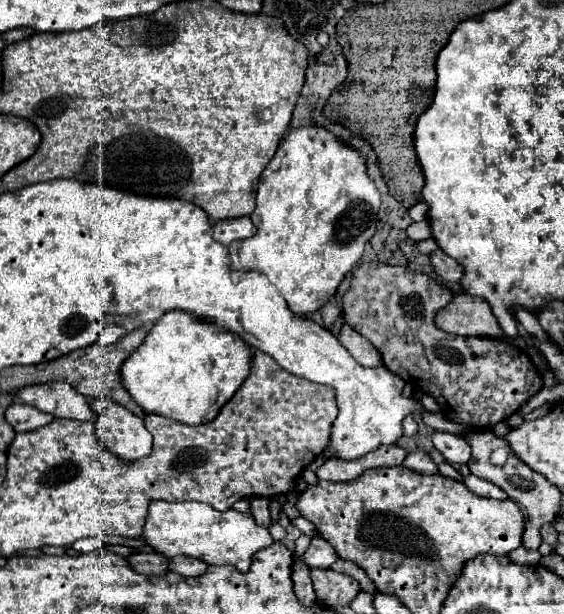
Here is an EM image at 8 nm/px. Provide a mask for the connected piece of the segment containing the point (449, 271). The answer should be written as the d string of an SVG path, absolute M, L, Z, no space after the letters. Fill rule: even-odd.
M434 250L430 254L430 262L432 262L436 274L442 280L446 280L446 282L452 282L454 284L454 282L458 282L464 276L464 268L454 258L446 256L442 250Z

